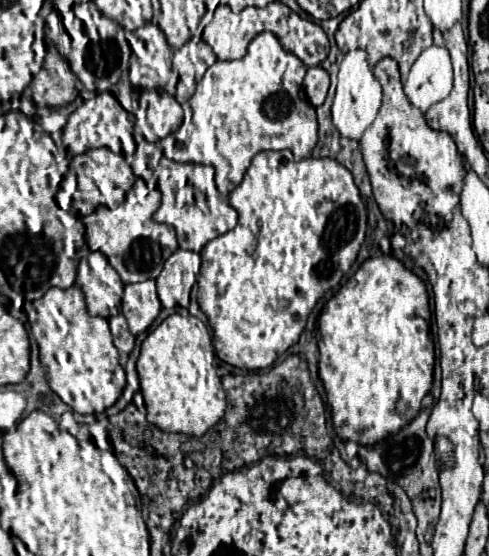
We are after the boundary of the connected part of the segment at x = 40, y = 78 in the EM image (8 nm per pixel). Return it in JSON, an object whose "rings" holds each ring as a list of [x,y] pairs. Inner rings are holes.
{"rings":[[[54,45],[47,47],[42,68],[33,77],[30,88],[33,101],[46,101],[48,106],[64,106],[78,96],[76,76]]]}

